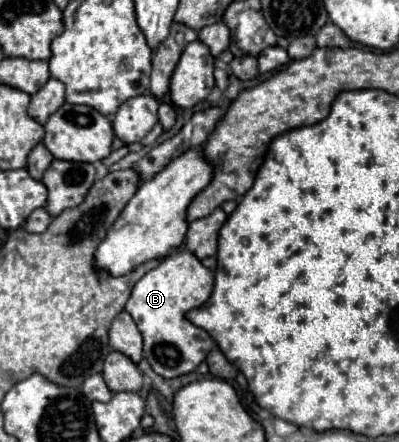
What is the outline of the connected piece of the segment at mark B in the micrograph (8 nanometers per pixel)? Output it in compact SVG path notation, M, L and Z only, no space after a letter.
M188 250L170 254L164 262L160 262L160 266L146 272L132 288L132 296L126 302L126 312L134 318L144 338L144 358L156 374L164 378L178 378L194 372L212 350L214 340L210 334L186 320L186 312L202 306L210 298L212 288L214 272L204 268L202 262Z

